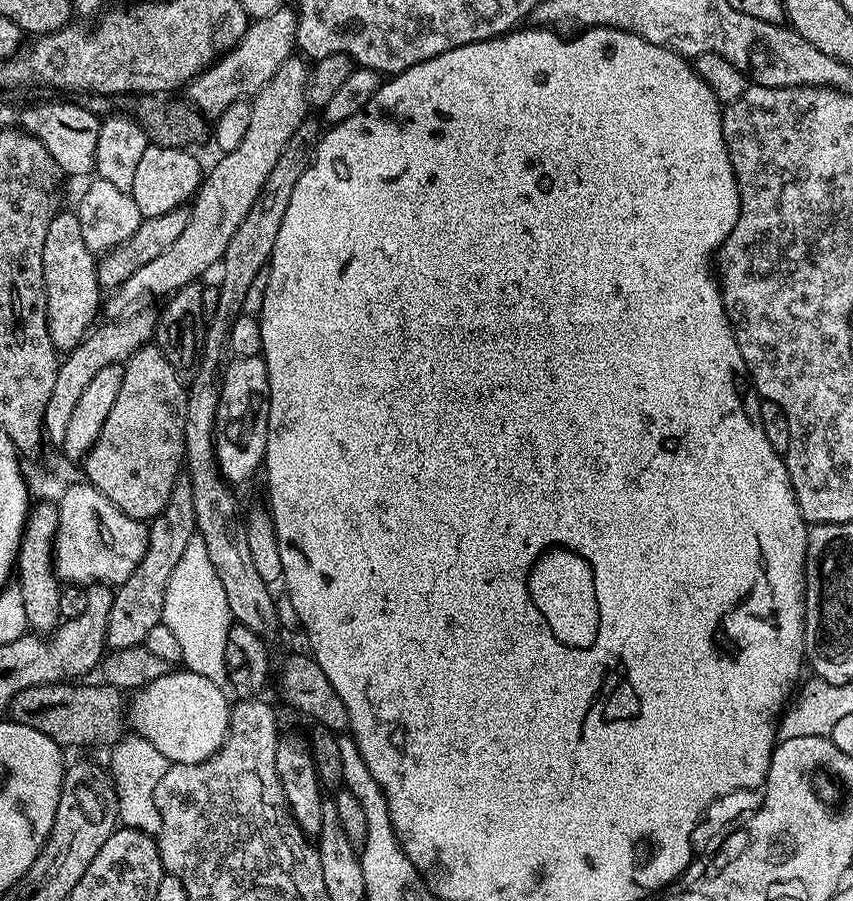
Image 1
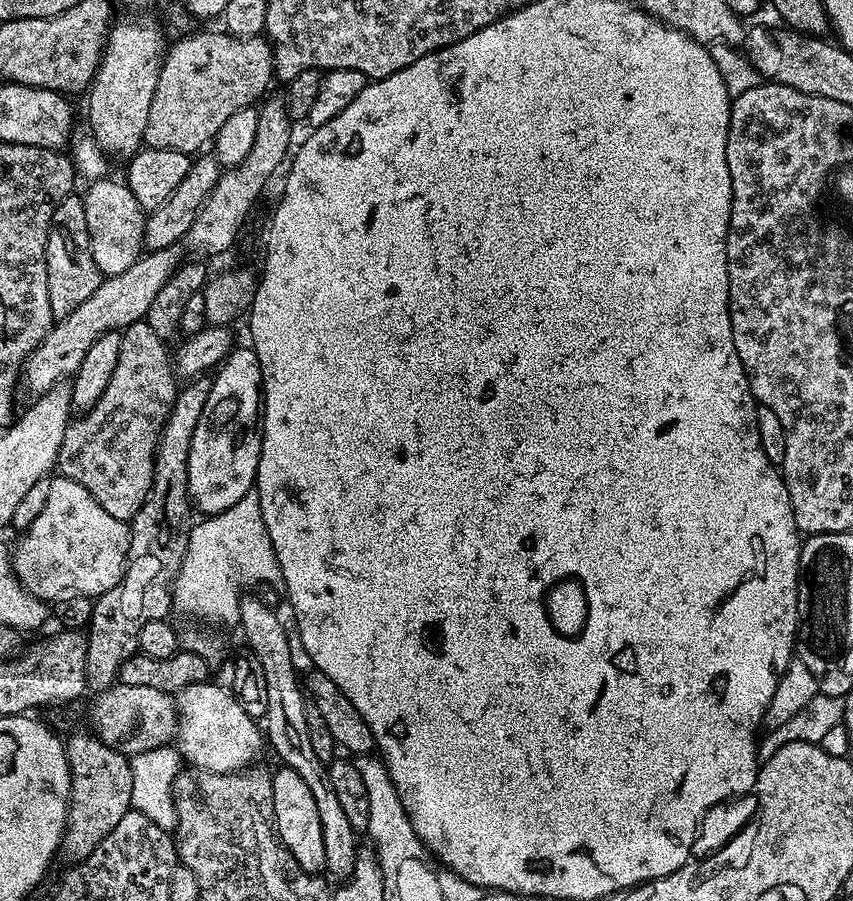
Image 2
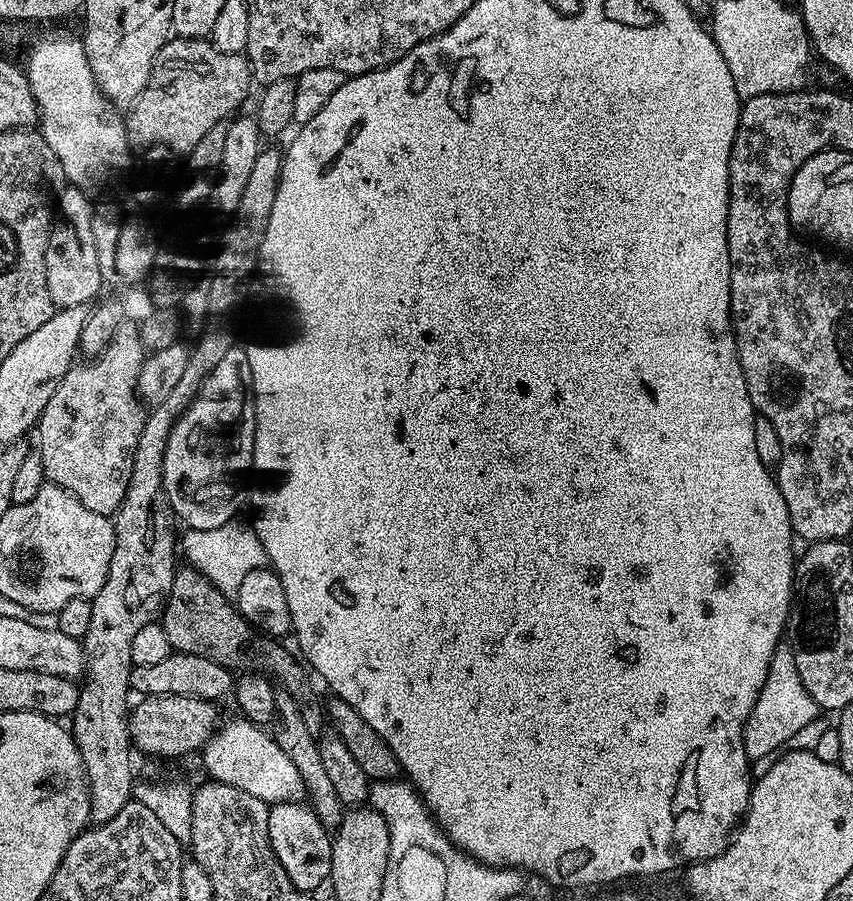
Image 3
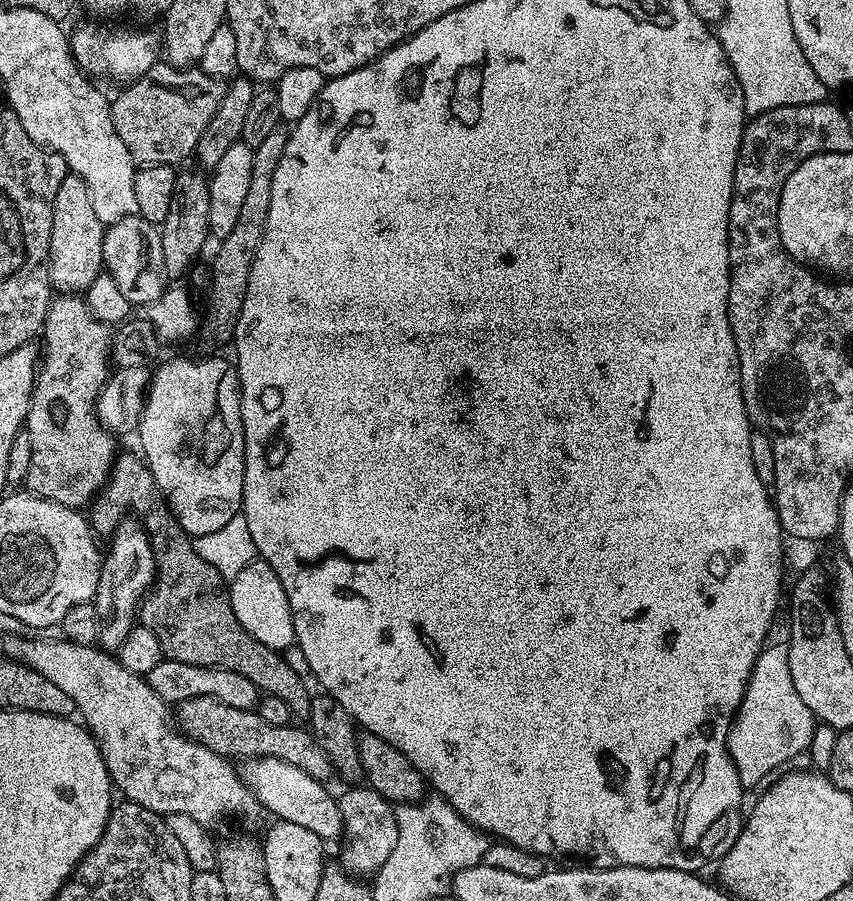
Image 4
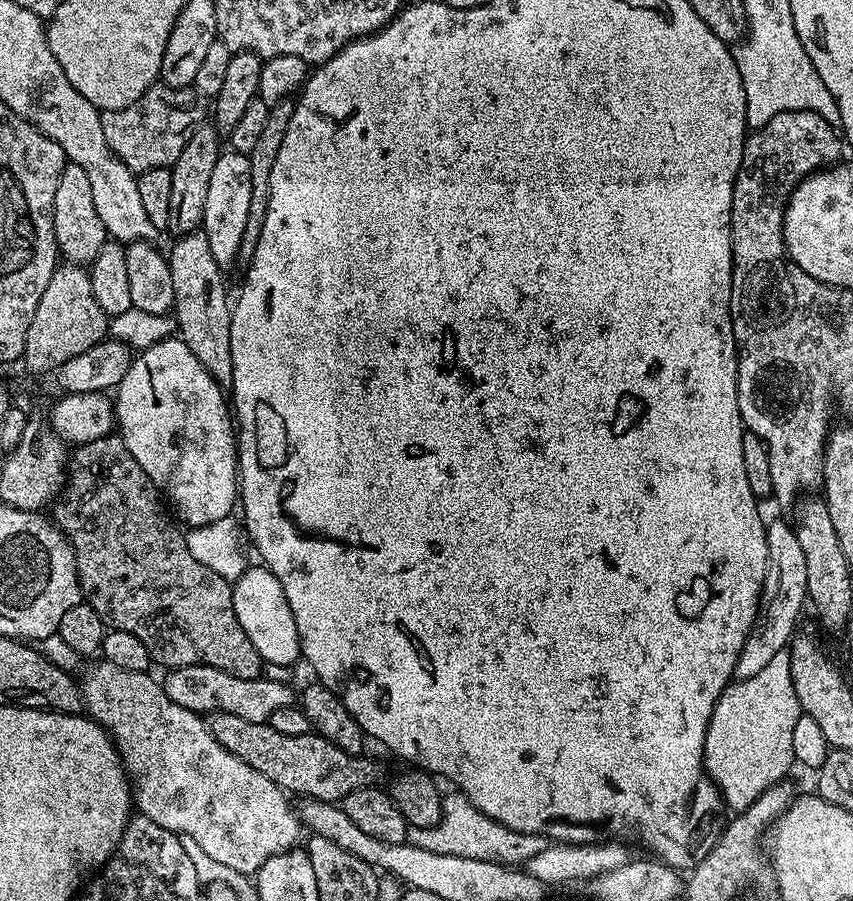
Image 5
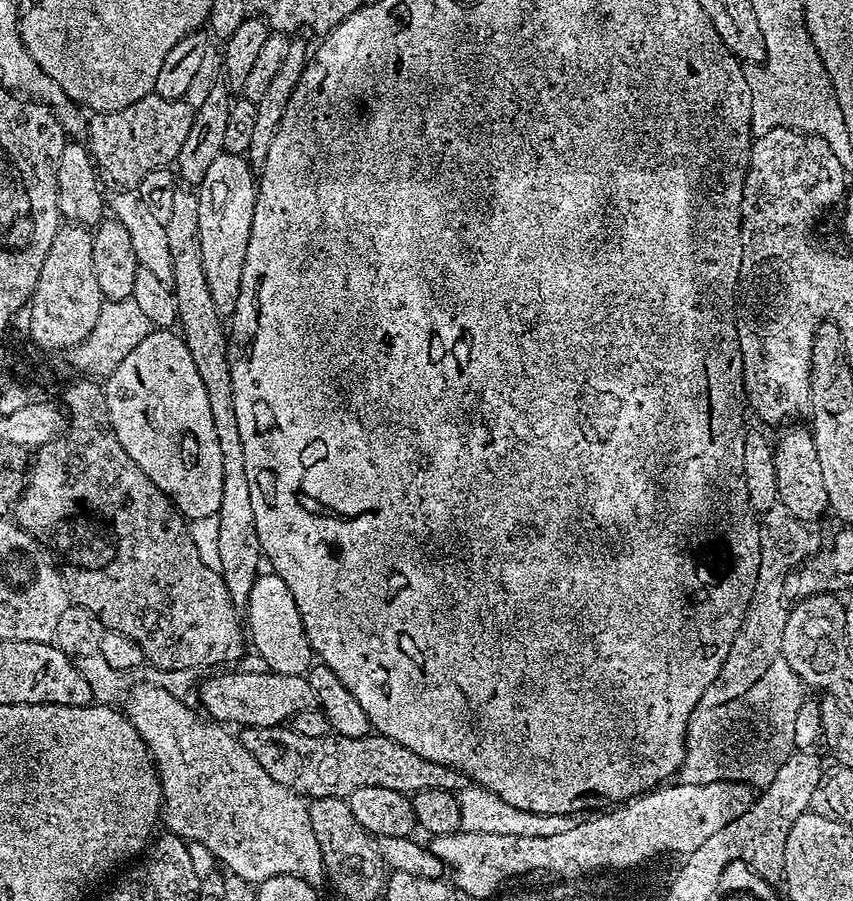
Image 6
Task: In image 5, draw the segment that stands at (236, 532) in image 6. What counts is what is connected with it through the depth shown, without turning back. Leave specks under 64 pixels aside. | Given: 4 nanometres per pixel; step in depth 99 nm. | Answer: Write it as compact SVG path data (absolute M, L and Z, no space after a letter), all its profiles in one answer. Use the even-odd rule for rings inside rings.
M203 230L188 232L184 236L175 237L171 241L172 249L167 249L168 265L170 266L170 279L174 281L174 302L172 303L172 312L174 313L174 328L178 333L178 338L182 342L186 342L186 346L190 346L190 354L194 354L194 358L198 358L198 362L202 362L202 366L213 376L221 386L228 386L232 383L232 375L234 374L234 362L230 358L230 322L232 321L232 304L230 296L228 300L228 288L224 285L225 273L218 266L218 262L214 262L214 254L210 250L210 242L206 242L206 234Z

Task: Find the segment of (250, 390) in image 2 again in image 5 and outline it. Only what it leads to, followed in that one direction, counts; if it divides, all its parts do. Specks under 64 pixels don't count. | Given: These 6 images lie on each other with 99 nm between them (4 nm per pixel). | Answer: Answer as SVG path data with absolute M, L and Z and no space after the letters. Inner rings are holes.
M169 338L143 349L133 359L132 365L126 370L125 377L122 378L120 384L115 387L114 403L115 423L118 425L119 436L126 442L126 450L130 450L130 454L134 454L134 462L138 462L138 466L142 466L142 470L146 470L146 474L156 483L157 488L167 497L170 504L170 499L172 499L171 507L174 512L174 507L176 507L175 515L181 521L184 519L185 525L197 528L206 526L210 522L218 522L218 518L233 515L232 507L237 507L238 504L238 436L234 431L233 417L230 415L230 404L226 399L225 389L204 369L202 362L198 362L198 358L194 358L194 354L190 354L190 346L186 346L186 342L182 342L179 338Z

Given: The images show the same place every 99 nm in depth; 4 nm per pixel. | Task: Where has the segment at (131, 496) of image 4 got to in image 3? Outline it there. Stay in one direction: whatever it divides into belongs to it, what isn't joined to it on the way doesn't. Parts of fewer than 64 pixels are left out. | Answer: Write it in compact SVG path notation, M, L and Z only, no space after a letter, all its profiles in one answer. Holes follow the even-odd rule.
M191 566L177 567L172 589L168 591L162 609L162 623L166 638L170 638L170 646L175 651L194 654L198 658L210 658L229 670L243 669L245 660L248 666L267 674L294 698L294 706L298 706L298 714L302 714L302 722L306 722L306 730L310 730L312 736L319 737L325 731L326 708L322 700L320 704L320 696L312 685L313 677L309 669L295 655L292 657L280 645L283 643L279 639L253 631L235 603L214 587L198 569Z

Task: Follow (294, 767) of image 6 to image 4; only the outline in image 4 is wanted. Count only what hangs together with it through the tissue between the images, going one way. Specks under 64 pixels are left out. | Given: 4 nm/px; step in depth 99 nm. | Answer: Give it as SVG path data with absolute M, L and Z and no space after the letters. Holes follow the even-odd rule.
M203 696L190 698L179 704L174 712L178 727L188 739L214 750L214 754L225 758L235 758L243 762L258 756L266 758L282 758L282 762L290 762L290 766L298 766L298 770L306 770L310 778L321 782L333 779L330 758L318 746L307 727L270 726L266 718L260 716L259 711L247 708L238 710L238 706L226 706L226 702L218 702L218 698Z

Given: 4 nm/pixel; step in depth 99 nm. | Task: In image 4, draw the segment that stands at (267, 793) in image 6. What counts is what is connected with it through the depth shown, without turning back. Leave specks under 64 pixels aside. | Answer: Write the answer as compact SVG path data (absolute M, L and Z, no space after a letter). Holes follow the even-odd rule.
M24 635L28 636L6 637L2 648L3 655L38 670L42 678L50 678L50 682L54 682L58 690L63 690L70 694L70 698L74 698L79 719L96 737L96 744L106 762L106 770L110 774L115 791L119 795L121 792L124 800L132 800L138 806L146 806L146 810L159 812L163 817L188 814L195 822L205 826L218 823L223 816L244 816L247 812L257 811L256 797L240 779L239 771L235 767L232 769L233 761L188 739L180 731L170 705L158 698L154 690L150 690L145 677L126 670L126 666L122 666L111 651L90 644L75 644L63 638L35 640L32 637L35 635Z

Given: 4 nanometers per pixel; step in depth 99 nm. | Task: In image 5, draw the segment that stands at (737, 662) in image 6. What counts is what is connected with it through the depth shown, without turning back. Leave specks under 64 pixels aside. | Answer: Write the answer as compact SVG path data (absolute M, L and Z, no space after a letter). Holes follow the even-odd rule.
M769 519L766 524L766 578L760 596L760 612L754 626L742 646L742 654L736 663L737 681L748 679L757 674L769 663L778 651L787 649L797 631L796 623L800 620L800 611L808 600L806 586L806 557L802 545L798 543L798 534L791 523L784 520Z

